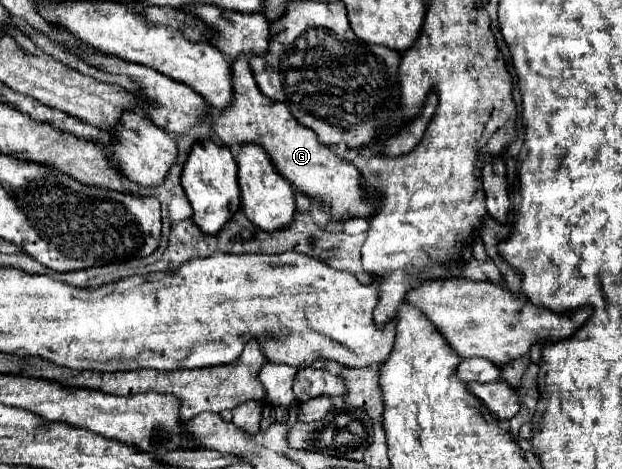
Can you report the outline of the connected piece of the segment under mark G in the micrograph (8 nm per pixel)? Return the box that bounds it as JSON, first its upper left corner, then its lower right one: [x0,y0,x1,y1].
[211,58,379,220]

